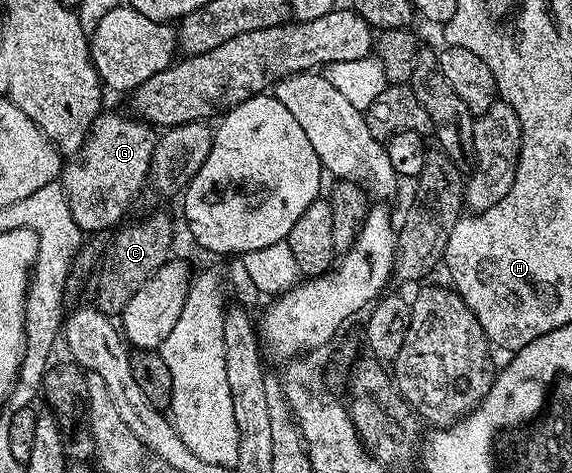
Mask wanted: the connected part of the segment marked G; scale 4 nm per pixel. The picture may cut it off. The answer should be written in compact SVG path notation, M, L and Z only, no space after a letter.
M100 111L82 148L62 165L61 183L73 222L84 234L114 229L149 180L157 132L134 115Z

